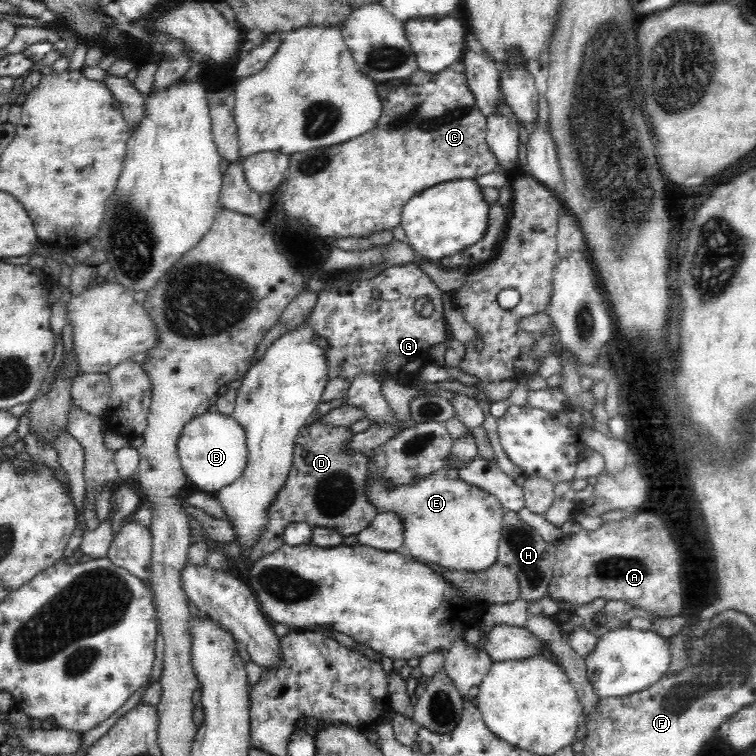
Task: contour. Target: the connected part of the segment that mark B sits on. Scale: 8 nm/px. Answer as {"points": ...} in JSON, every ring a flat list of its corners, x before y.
{"points":[[206,411,184,425,177,438,177,453,186,478,204,493,215,495,239,479,247,466,247,436,233,415]]}

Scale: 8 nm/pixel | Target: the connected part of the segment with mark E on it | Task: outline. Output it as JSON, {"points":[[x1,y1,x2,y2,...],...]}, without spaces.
{"points":[[445,467,423,480,400,487,373,482,368,472,366,492,378,513,394,511,402,517,402,548,410,556,444,570,484,572,495,564,505,508,489,492,460,478,452,480]]}

